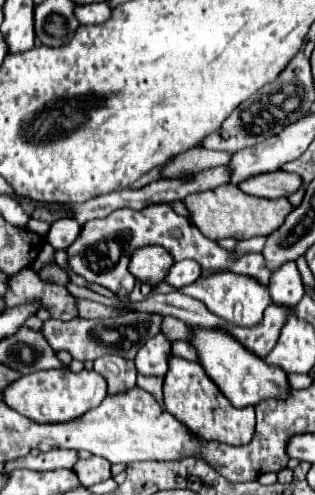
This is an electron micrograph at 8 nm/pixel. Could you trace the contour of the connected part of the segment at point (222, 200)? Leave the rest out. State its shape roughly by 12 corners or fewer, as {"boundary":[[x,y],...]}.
{"boundary":[[237,186],[185,198],[191,222],[211,240],[277,230],[287,198]]}

